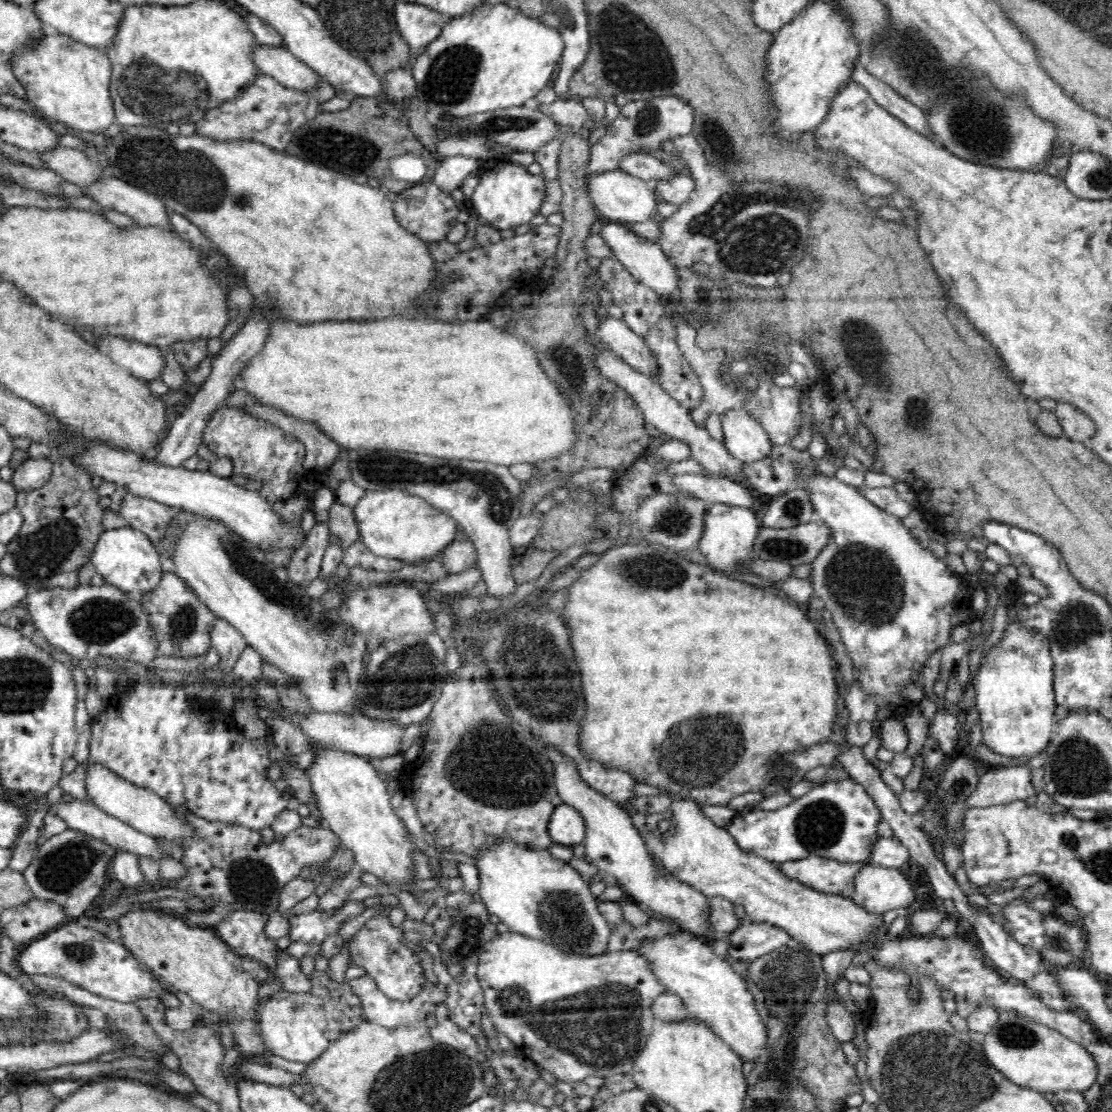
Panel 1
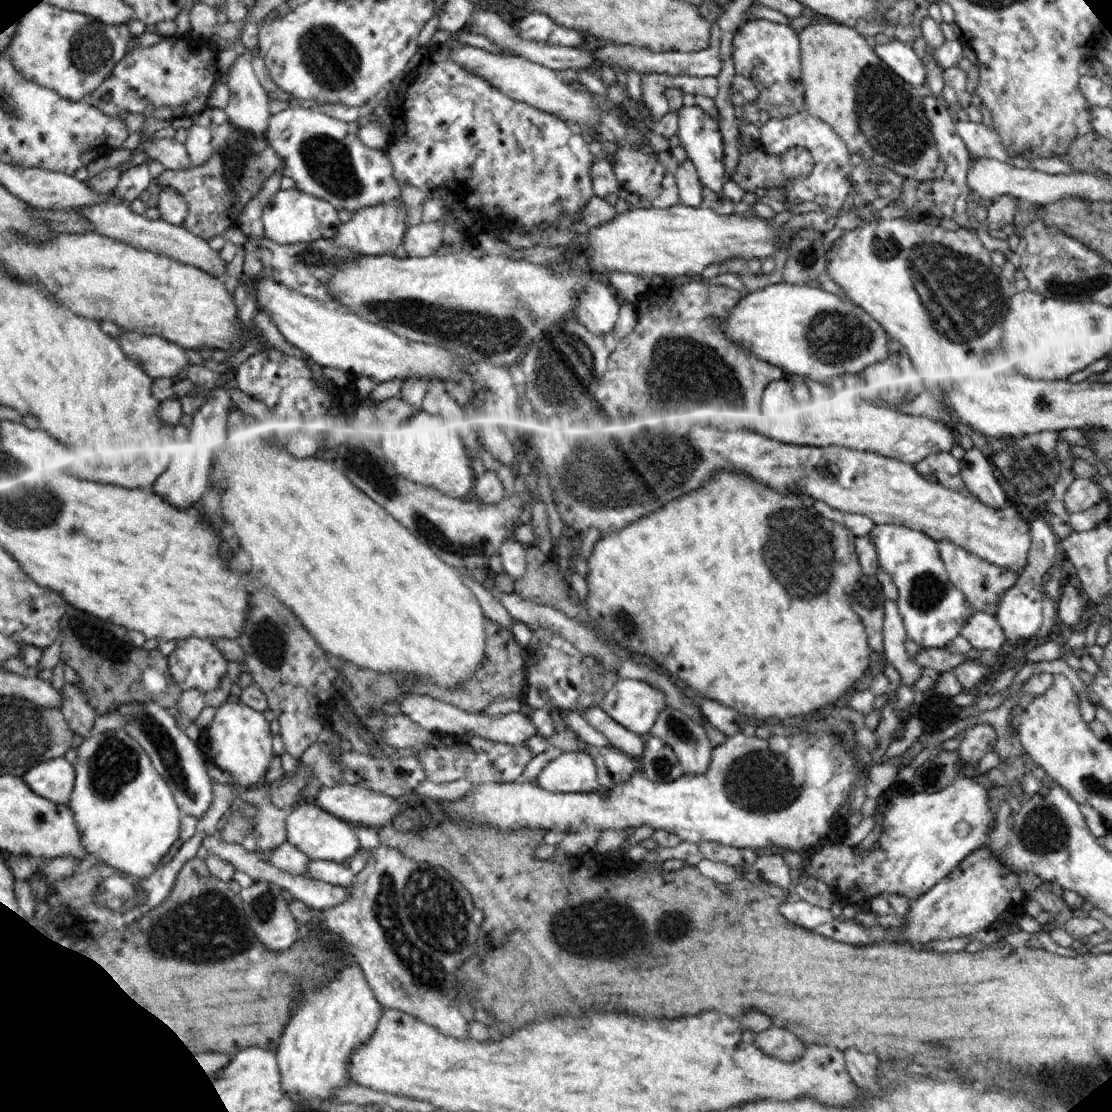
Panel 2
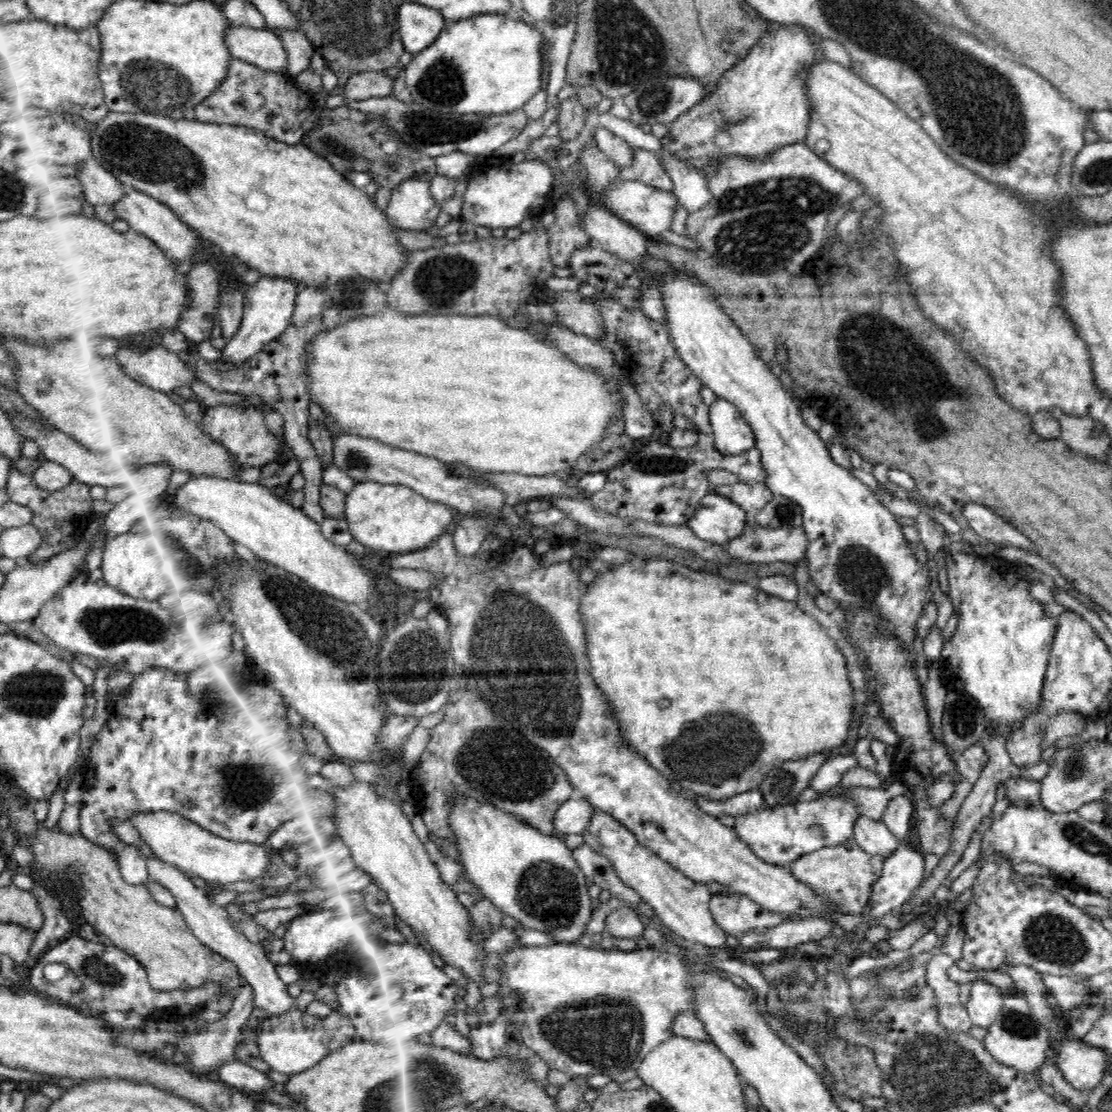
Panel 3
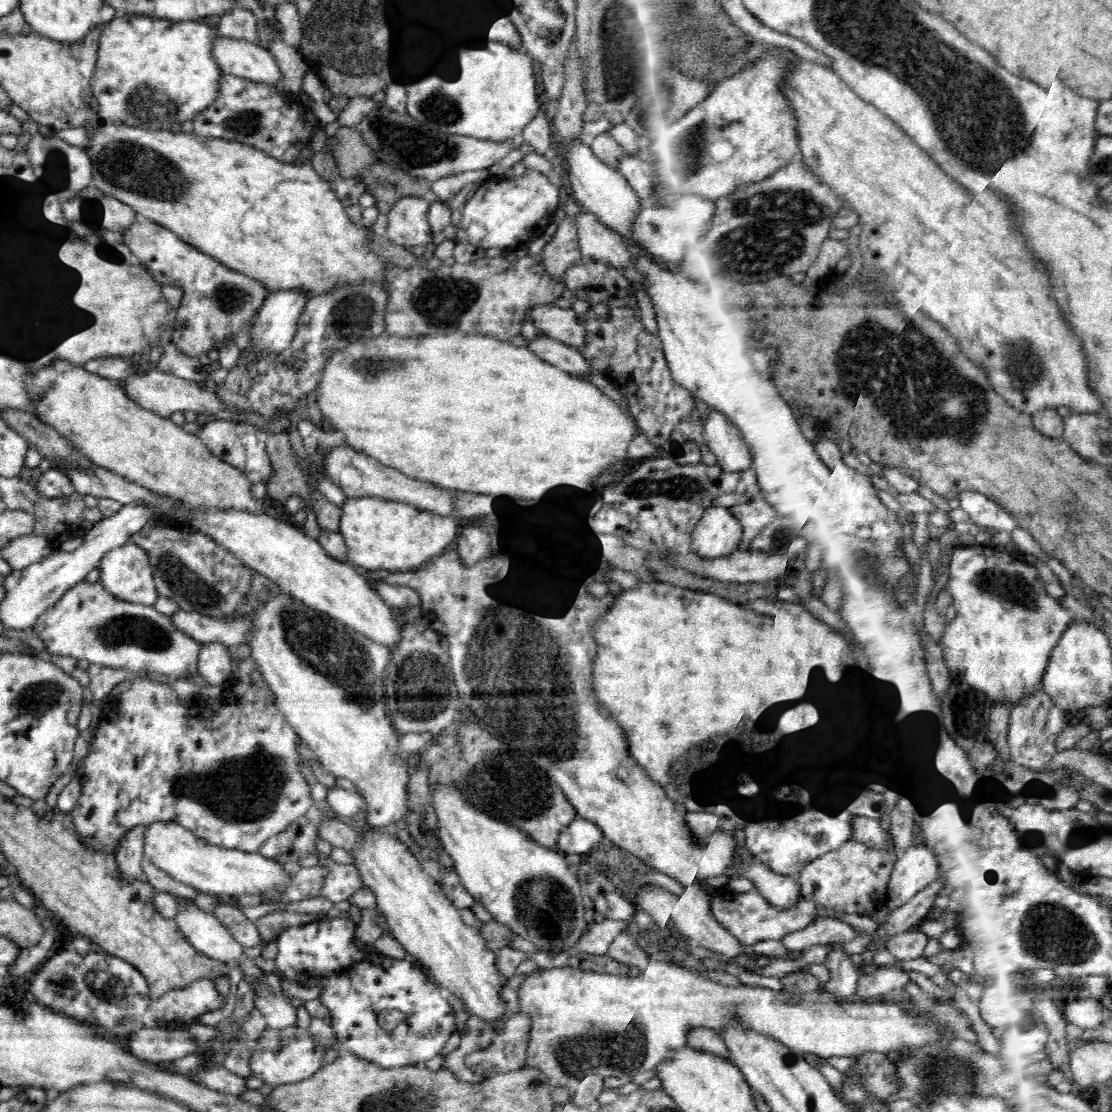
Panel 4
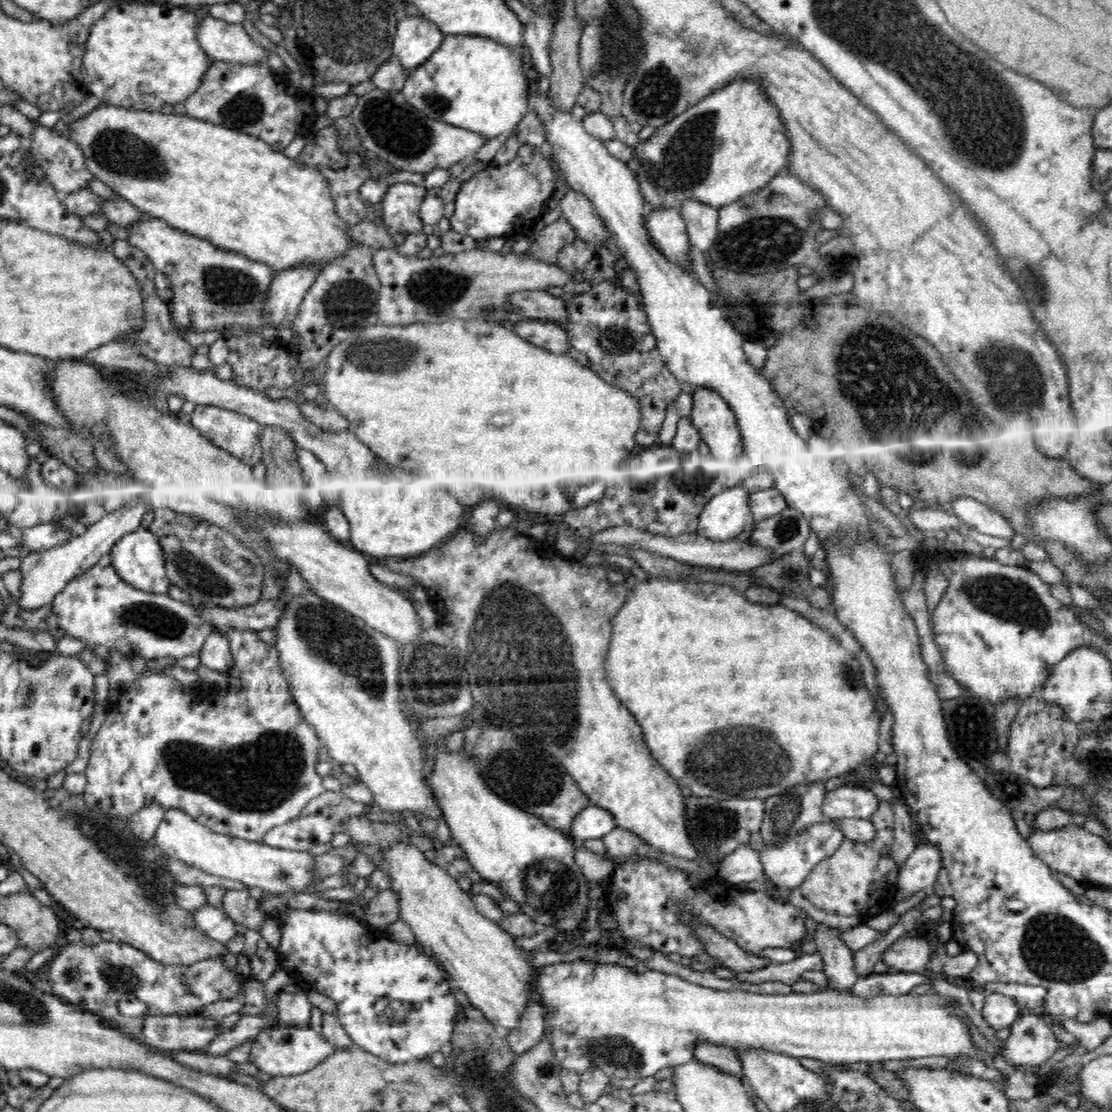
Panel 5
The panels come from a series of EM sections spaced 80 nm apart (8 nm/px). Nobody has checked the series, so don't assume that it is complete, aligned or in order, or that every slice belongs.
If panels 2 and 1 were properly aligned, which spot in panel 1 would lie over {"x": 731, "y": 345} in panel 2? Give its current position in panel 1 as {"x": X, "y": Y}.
{"x": 498, "y": 821}

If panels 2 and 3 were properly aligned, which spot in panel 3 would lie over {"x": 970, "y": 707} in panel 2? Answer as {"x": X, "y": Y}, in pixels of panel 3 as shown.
{"x": 933, "y": 784}

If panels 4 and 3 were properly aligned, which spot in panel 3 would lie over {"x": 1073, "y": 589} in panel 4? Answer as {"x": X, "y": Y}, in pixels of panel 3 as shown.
{"x": 1069, "y": 596}

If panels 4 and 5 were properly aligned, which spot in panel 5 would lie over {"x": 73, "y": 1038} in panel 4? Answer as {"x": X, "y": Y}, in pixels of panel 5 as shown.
{"x": 81, "y": 1025}

